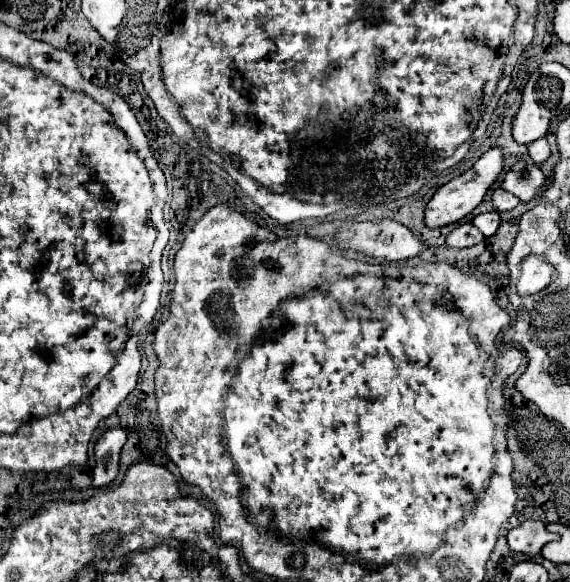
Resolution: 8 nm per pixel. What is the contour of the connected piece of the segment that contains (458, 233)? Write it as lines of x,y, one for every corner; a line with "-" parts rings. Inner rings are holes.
463,223
459,225
457,229
453,229
449,235
447,235
447,245
449,247
455,247
455,249
463,249
463,247
473,247
477,243
481,243
485,237
481,235
481,231
471,225
471,223

